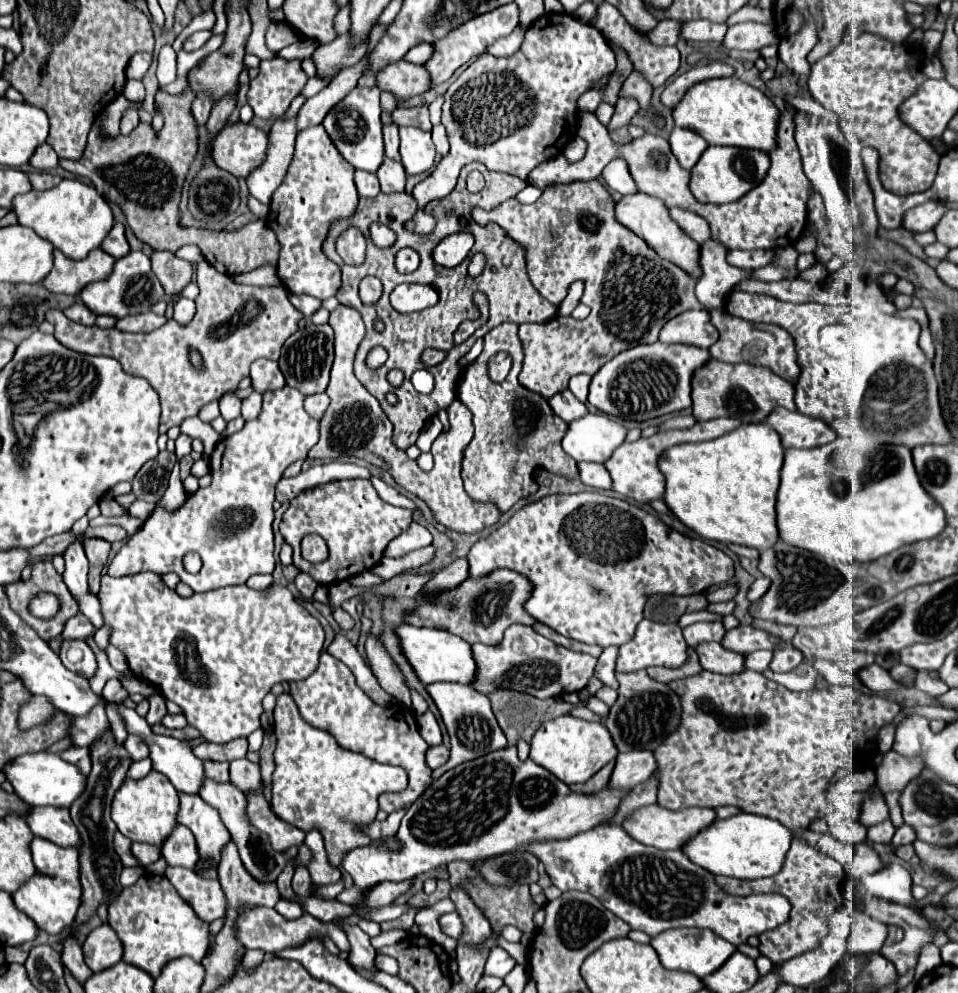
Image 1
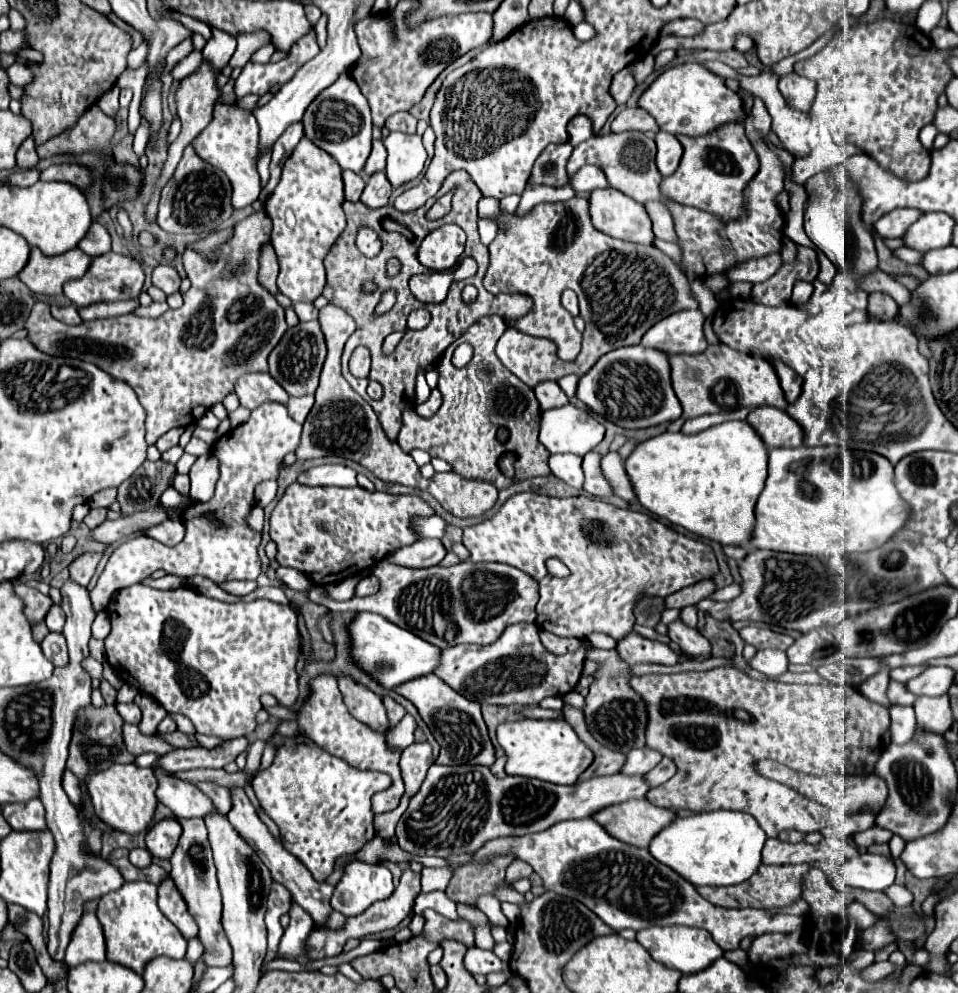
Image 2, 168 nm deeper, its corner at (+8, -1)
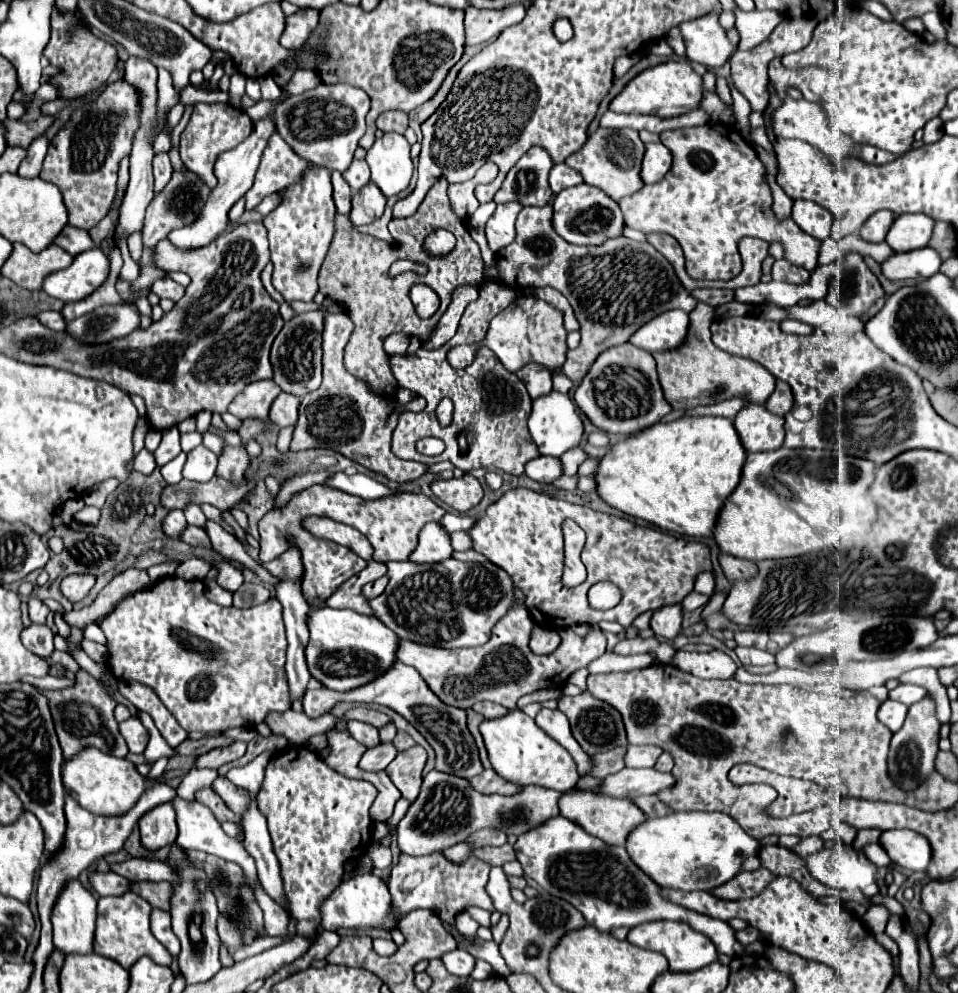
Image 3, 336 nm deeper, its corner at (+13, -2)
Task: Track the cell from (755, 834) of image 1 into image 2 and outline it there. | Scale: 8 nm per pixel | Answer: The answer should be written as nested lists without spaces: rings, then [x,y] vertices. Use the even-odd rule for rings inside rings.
[[[709,811],[709,813],[695,813],[689,817],[677,817],[665,829],[661,829],[649,843],[649,853],[663,865],[675,869],[683,879],[691,881],[691,885],[737,885],[747,881],[757,867],[761,865],[761,851],[767,837],[759,823],[741,811]]]

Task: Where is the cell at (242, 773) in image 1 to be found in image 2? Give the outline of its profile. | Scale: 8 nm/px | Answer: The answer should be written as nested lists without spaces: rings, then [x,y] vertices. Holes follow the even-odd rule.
[[[233,789],[233,791],[231,791],[231,797],[233,797],[233,809],[227,813],[227,819],[231,821],[233,829],[247,841],[247,845],[253,845],[253,849],[257,849],[259,859],[267,865],[267,869],[271,871],[271,877],[273,877],[277,883],[281,883],[283,887],[287,887],[287,891],[291,893],[291,897],[313,917],[315,923],[323,925],[325,919],[327,919],[329,913],[331,913],[329,899],[331,899],[331,893],[333,893],[335,887],[329,885],[329,883],[317,883],[317,881],[311,877],[311,873],[309,873],[289,851],[283,849],[281,841],[275,839],[275,837],[269,833],[269,829],[265,827],[265,823],[257,817],[255,807],[251,805],[251,801],[249,801],[249,797],[245,795],[243,789]]]

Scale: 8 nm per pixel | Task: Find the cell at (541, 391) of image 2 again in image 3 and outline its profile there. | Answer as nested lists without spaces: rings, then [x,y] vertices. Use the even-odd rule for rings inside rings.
[[[534,364],[522,366],[522,370],[518,370],[516,376],[524,382],[532,398],[540,398],[552,392],[552,372],[546,370],[544,366],[534,366]]]

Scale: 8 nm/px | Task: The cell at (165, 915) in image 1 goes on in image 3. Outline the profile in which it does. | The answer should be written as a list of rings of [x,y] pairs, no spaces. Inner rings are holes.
[[[126,892],[122,896],[106,896],[98,900],[98,918],[96,918],[96,936],[94,936],[94,952],[106,956],[126,970],[134,966],[134,962],[142,956],[150,956],[154,962],[162,966],[172,964],[172,954],[164,950],[164,946],[154,938],[150,930],[150,912],[152,906],[134,892]]]

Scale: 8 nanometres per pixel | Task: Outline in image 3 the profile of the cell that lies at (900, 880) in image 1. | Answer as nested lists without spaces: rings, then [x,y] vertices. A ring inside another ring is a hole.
[[[824,848],[808,856],[806,866],[810,866],[810,874],[814,874],[818,882],[838,890],[862,890],[876,882],[876,866],[862,852],[856,852],[856,850],[840,852],[840,848]]]

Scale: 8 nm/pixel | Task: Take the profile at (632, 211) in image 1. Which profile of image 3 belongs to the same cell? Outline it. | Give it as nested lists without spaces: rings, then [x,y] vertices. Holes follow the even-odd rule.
[[[578,184],[572,188],[562,190],[554,198],[554,228],[562,238],[566,238],[572,244],[584,244],[584,246],[596,246],[610,238],[622,236],[626,224],[624,214],[608,194],[604,194],[600,188],[590,184]]]

